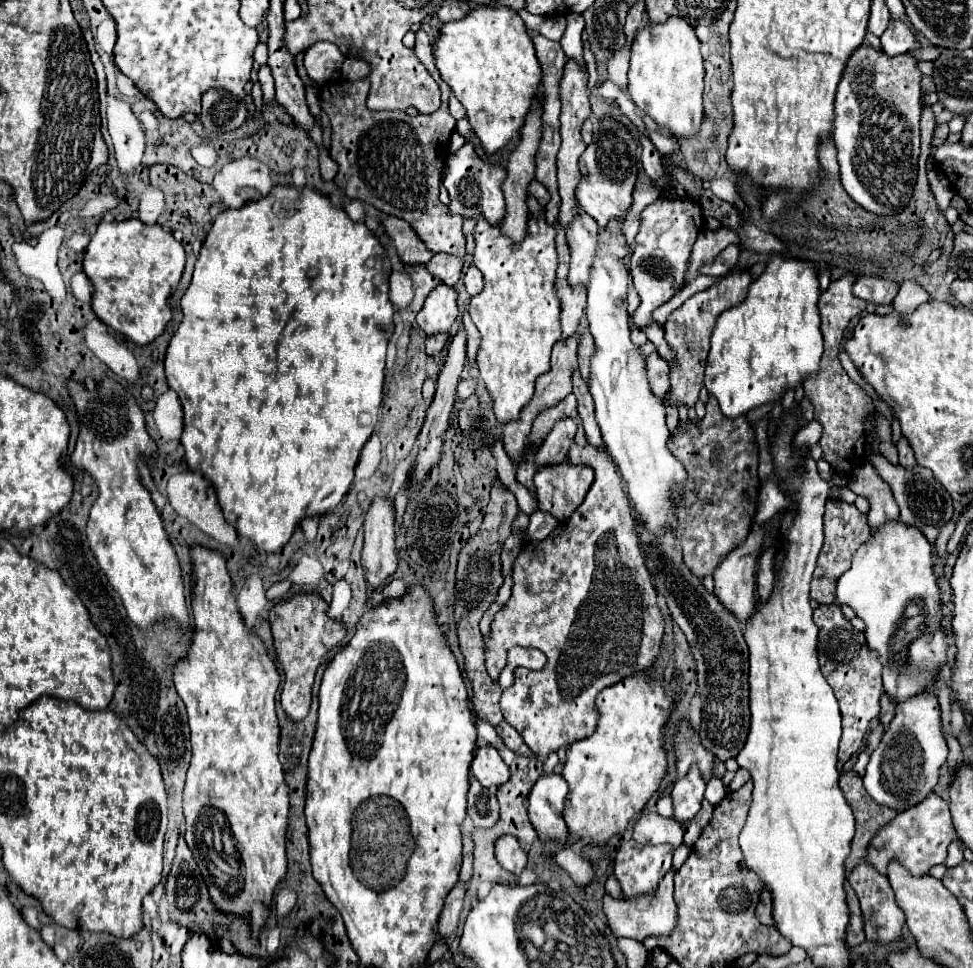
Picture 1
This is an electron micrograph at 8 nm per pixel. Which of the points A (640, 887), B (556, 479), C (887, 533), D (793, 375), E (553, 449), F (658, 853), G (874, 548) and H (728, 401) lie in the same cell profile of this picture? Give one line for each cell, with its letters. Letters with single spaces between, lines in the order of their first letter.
A F
B
C G
D H
E

